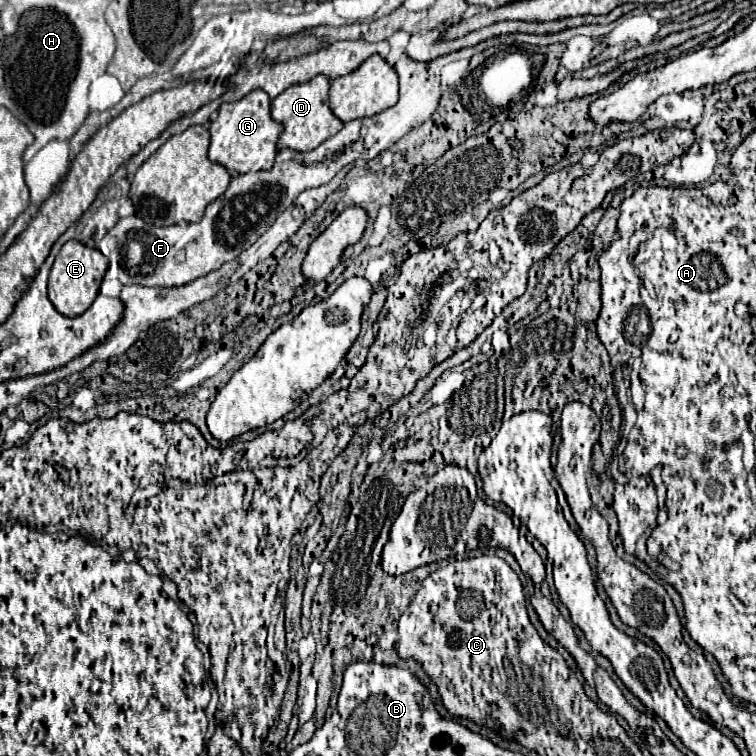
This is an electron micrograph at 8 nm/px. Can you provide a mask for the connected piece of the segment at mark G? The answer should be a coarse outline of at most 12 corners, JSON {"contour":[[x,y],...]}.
{"contour":[[254,91],[222,103],[208,159],[230,173],[274,165],[282,125]]}

